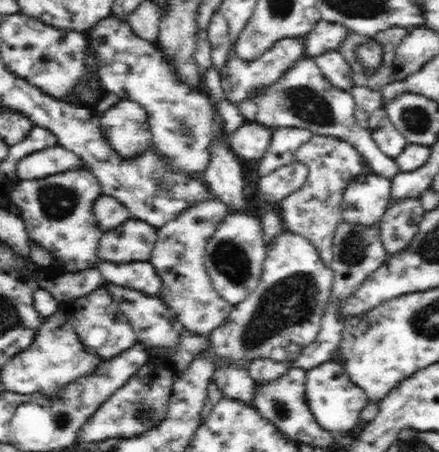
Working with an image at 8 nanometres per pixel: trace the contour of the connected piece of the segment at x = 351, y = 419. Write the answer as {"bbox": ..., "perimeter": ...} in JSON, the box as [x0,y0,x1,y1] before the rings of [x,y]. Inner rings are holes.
{"bbox":[305,361,371,436],"perimeter":[[[330,361],[308,371],[305,384],[305,395],[308,407],[317,424],[329,432],[339,432],[347,436],[361,421],[361,412],[371,401],[363,389],[351,383],[345,369],[337,362]]]}

